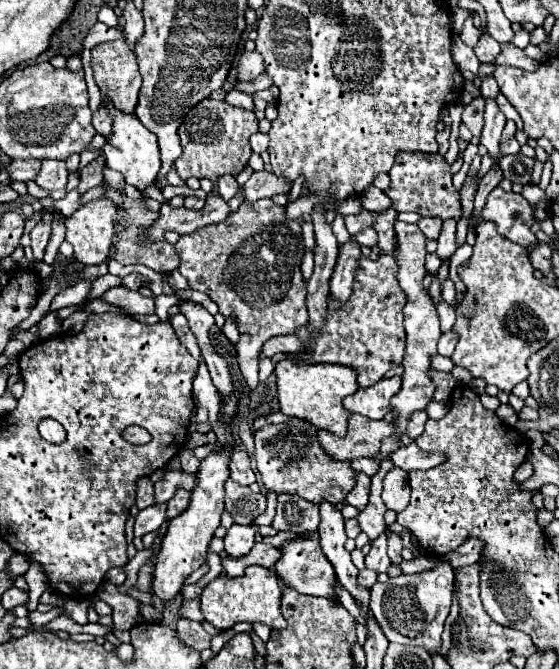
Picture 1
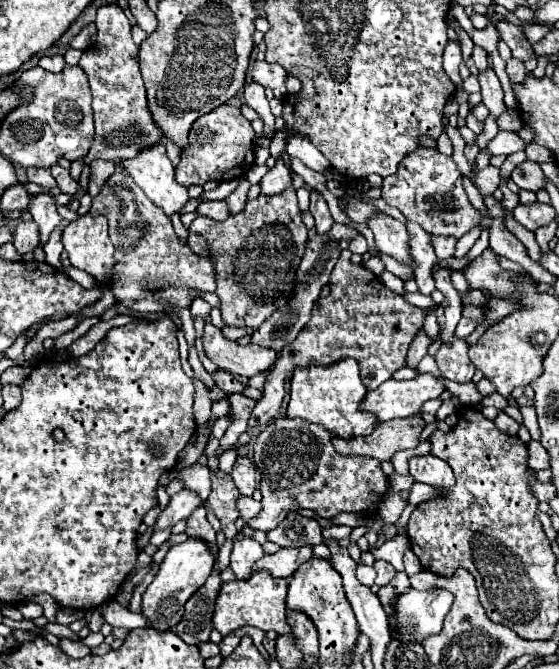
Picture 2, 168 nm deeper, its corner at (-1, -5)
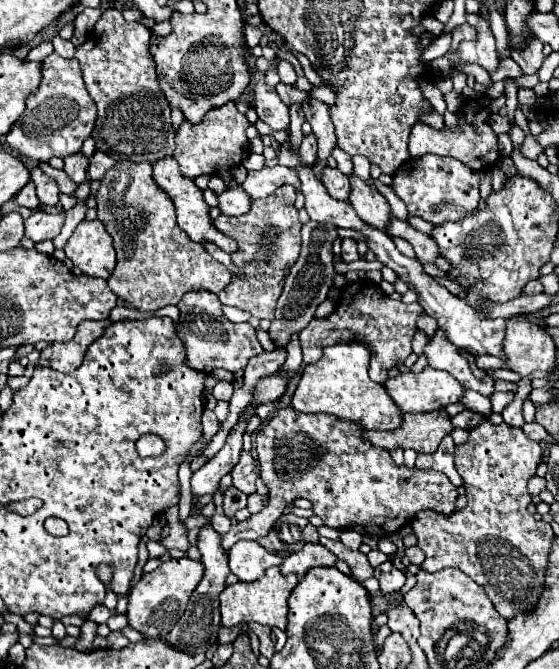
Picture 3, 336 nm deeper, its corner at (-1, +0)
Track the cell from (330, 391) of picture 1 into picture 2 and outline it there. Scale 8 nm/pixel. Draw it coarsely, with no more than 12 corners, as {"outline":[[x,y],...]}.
{"outline":[[352,358],[296,368],[288,416],[368,436],[368,388]]}

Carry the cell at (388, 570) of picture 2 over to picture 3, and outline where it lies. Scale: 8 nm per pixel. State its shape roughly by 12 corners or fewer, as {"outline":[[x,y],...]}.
{"outline":[[390,561],[374,569],[382,593],[394,593],[406,575]]}

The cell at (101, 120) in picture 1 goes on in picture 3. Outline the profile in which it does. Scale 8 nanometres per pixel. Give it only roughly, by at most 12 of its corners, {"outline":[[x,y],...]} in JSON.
{"outline":[[106,9],[76,49],[96,149],[174,153],[150,29]]}

